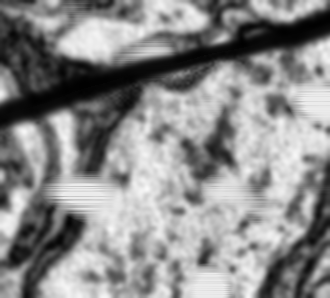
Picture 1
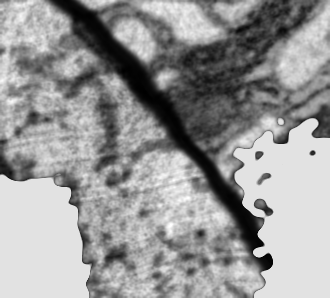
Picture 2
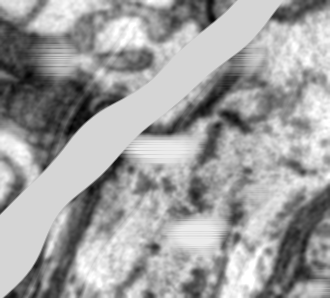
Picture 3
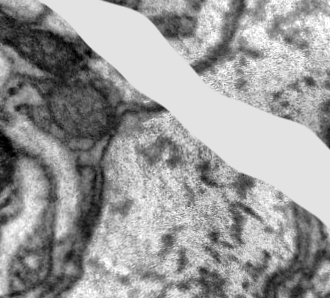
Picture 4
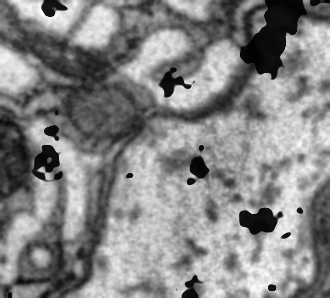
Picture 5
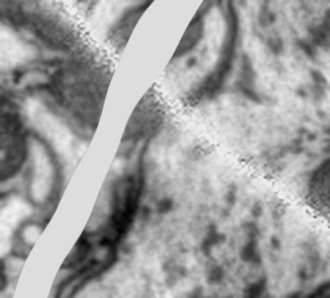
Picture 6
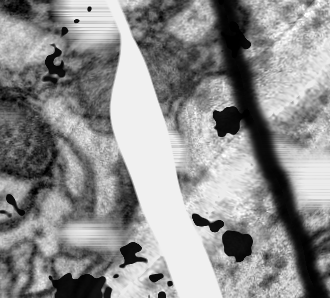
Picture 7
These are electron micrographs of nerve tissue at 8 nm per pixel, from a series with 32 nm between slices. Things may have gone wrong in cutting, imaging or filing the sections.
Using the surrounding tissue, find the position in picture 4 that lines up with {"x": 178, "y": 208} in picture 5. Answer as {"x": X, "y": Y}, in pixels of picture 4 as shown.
{"x": 162, "y": 195}

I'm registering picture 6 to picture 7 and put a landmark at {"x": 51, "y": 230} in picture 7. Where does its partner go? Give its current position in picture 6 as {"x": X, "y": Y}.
{"x": 7, "y": 231}

